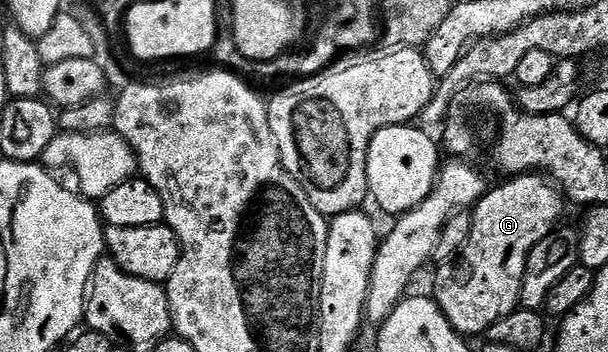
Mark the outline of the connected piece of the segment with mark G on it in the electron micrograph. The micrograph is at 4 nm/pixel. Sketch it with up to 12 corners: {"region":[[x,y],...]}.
{"region":[[542,173],[492,185],[436,269],[435,303],[464,336],[520,309],[529,254],[557,229]]}

